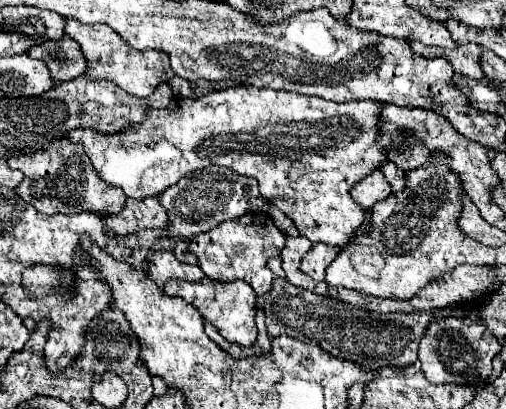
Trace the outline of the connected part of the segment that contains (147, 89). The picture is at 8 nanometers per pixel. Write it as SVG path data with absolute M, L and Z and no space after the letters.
M68 19L66 21L66 35L80 45L80 49L86 57L86 73L84 75L88 79L106 79L136 97L148 97L156 91L156 87L160 83L170 81L174 77L174 71L170 67L166 53L162 53L162 51L136 51L128 43L124 43L122 37L114 29L110 29L106 25L86 27L74 19Z

